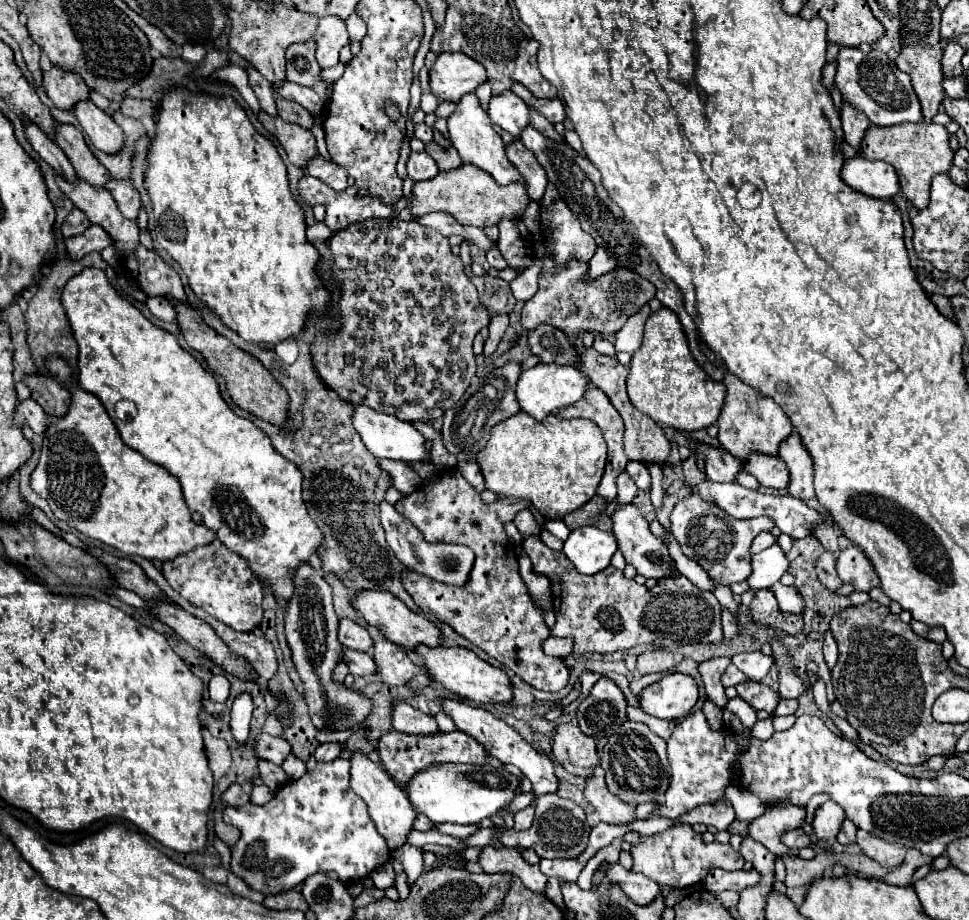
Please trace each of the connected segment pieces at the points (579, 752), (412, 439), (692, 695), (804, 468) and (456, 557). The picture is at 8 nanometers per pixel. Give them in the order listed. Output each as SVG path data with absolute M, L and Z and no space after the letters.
M573 722L559 724L553 732L553 756L569 772L581 778L591 776L599 764L595 740L585 736Z
M355 406L351 422L355 430L359 432L363 444L367 450L377 456L377 458L393 458L393 460L403 460L403 462L423 462L427 460L425 452L425 438L415 430L411 422L403 422L397 416L387 416L381 412L375 412L373 408L367 406Z
M667 674L639 696L639 708L661 720L685 718L697 702L697 684L687 674Z
M791 432L787 440L779 446L779 456L785 460L789 468L789 494L801 500L809 500L815 496L813 488L813 462L809 458L809 452L803 444L803 438L799 434Z
M387 500L379 502L379 514L381 514L381 524L385 528L387 534L387 544L389 548L395 552L395 556L411 570L421 572L437 582L445 582L445 584L453 584L453 586L463 586L469 578L471 566L473 566L473 552L467 546L459 546L459 544L427 544L421 536L421 532L409 522L405 520L395 508L393 504L389 504Z

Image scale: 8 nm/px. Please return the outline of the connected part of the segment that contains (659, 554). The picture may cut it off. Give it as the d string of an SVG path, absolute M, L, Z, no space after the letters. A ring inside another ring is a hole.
M617 504L613 516L613 534L619 542L619 548L627 560L627 564L633 564L637 568L637 572L645 578L665 578L665 576L673 576L671 572L671 556L667 552L667 548L663 546L661 540L657 540L651 530L649 530L649 522L641 516L639 508L635 504Z

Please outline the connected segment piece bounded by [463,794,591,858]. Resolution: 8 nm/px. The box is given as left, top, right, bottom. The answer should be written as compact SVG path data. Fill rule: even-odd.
M543 794L543 796L537 798L535 820L533 820L531 828L521 830L521 832L509 830L509 832L503 832L503 834L493 834L489 828L481 828L475 834L471 834L469 838L465 838L463 842L467 844L467 848L471 848L471 846L487 846L497 838L509 848L517 848L517 850L531 848L531 850L537 852L539 858L577 858L587 846L589 832L591 832L591 826L587 824L585 810L581 806L577 806L571 800L561 798L557 794Z

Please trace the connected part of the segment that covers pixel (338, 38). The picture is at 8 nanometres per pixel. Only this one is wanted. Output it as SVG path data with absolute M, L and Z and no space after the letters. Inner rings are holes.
M325 16L319 20L317 28L317 62L321 68L331 68L339 64L339 52L349 44L345 20L339 16Z

